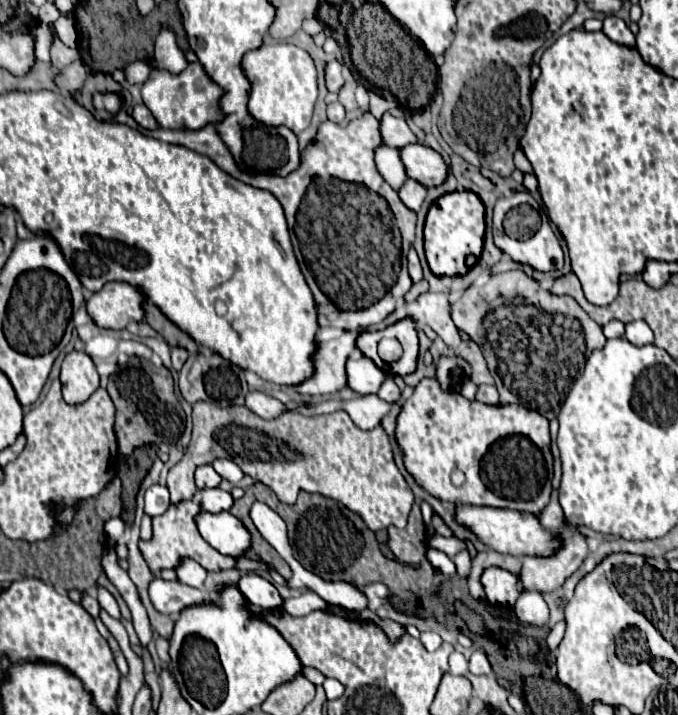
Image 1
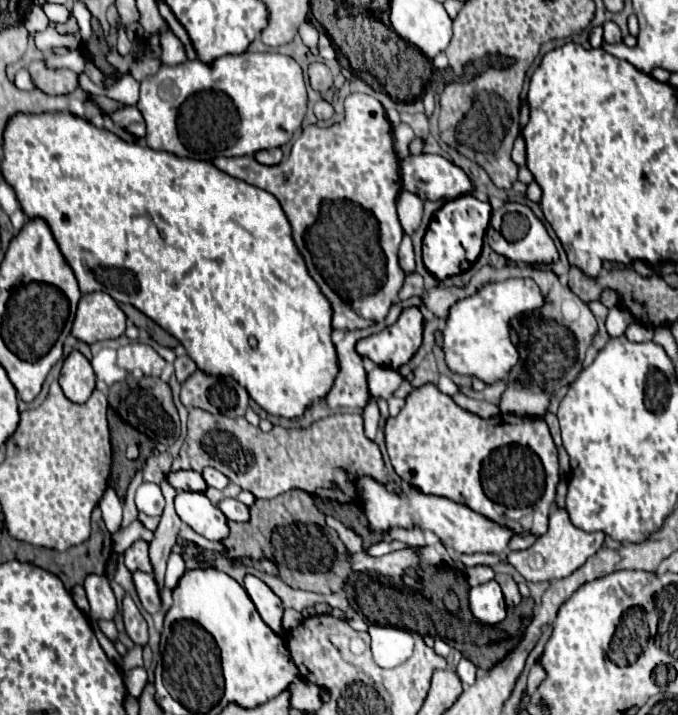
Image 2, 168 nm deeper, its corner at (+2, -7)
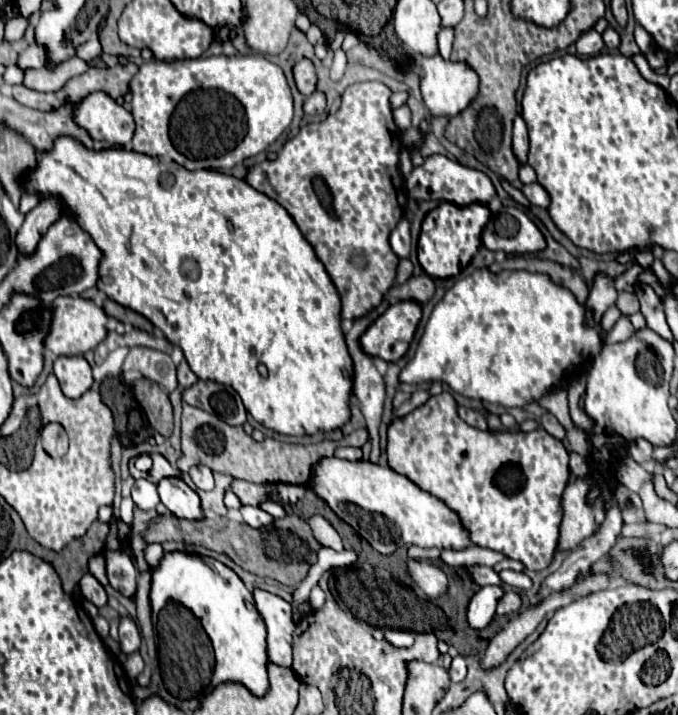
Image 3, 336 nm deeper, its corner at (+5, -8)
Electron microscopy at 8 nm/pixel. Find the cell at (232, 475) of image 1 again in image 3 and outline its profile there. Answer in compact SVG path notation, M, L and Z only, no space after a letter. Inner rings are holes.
M195 465L191 471L189 471L193 483L199 487L199 489L205 489L205 491L211 491L215 487L215 479L213 479L213 471L209 467L203 467L203 465Z

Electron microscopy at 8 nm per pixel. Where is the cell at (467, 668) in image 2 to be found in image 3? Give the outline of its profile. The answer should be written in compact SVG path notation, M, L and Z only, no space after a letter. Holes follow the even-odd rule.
M461 655L453 659L451 669L449 669L449 675L451 675L451 681L453 683L461 683L465 679L465 675L467 675L467 661Z

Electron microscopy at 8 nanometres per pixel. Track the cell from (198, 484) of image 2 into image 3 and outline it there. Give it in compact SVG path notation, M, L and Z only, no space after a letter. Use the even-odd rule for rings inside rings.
M151 453L151 459L153 459L153 469L151 473L145 473L147 479L153 479L153 481L161 481L163 477L181 477L181 471L171 467L169 461L159 455L159 453Z

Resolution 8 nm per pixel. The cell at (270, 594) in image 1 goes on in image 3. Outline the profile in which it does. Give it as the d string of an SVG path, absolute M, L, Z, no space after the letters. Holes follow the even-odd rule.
M253 589L253 599L257 611L261 613L267 625L267 645L271 663L291 667L291 635L295 631L295 623L291 619L293 607L281 597L263 589Z

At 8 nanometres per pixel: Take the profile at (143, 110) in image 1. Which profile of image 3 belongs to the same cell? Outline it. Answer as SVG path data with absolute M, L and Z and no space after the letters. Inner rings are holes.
M91 93L77 105L73 119L89 131L93 139L107 139L121 147L131 147L135 121L131 111L117 105L105 93Z

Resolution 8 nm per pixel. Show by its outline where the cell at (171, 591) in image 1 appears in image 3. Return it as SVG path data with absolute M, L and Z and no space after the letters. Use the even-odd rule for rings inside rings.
M105 549L107 557L107 577L113 589L117 589L123 597L133 597L137 591L137 569L131 557L123 551L109 551Z

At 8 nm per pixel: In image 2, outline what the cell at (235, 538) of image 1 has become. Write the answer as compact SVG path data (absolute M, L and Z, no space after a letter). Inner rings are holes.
M176 492L174 504L182 522L186 522L200 536L214 542L220 542L228 536L226 516L202 492Z

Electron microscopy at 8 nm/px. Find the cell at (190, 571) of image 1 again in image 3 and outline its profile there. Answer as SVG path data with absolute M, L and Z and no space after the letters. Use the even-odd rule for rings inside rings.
M151 543L151 545L149 545L149 549L147 549L147 563L149 563L151 567L159 569L159 565L161 565L163 557L165 557L163 547L161 547L159 543Z

